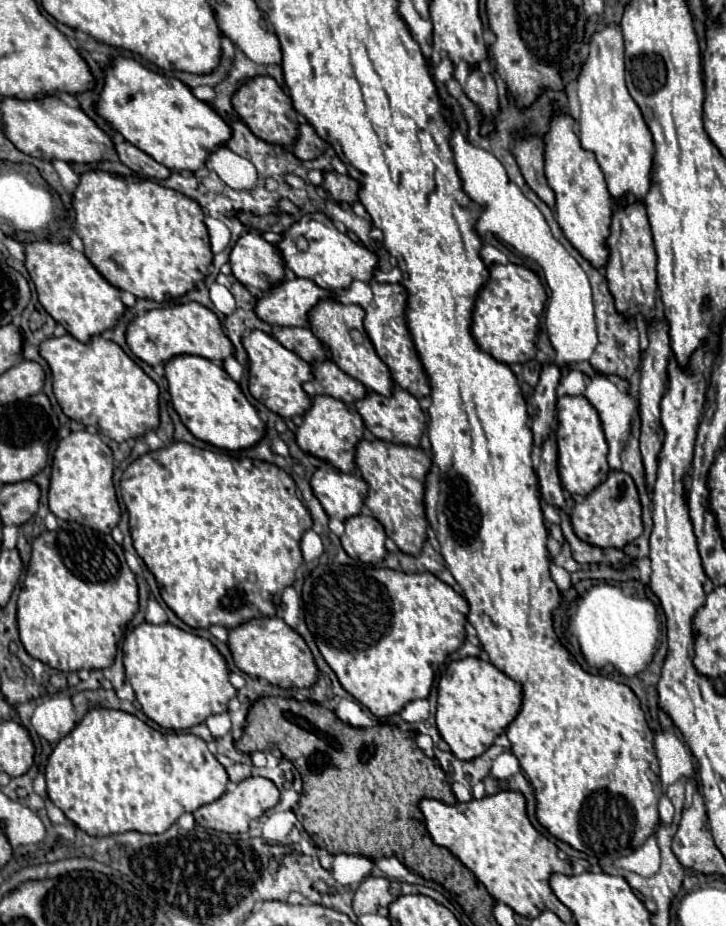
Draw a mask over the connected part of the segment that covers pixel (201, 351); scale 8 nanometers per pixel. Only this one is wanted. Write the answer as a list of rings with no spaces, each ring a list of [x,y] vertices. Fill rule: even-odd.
[[[182,303],[146,311],[134,317],[126,329],[126,343],[130,351],[148,365],[162,365],[176,355],[198,355],[210,361],[224,361],[232,355],[232,343],[222,331],[218,317],[200,303]]]

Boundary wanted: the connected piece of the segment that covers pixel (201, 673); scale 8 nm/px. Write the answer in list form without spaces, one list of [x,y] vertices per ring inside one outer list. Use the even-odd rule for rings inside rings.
[[[146,621],[140,623],[132,633],[126,635],[122,651],[124,651],[126,679],[136,693],[136,701],[140,703],[142,713],[164,729],[174,729],[174,731],[190,729],[202,723],[208,715],[228,711],[228,699],[236,697],[236,689],[228,681],[226,661],[218,653],[218,649],[208,639],[182,631],[170,623],[162,623],[162,625],[152,625]]]

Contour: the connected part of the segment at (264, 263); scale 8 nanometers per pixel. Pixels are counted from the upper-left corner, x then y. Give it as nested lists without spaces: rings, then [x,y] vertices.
[[[244,233],[230,253],[232,275],[248,287],[266,291],[284,279],[284,263],[276,247],[260,233]]]

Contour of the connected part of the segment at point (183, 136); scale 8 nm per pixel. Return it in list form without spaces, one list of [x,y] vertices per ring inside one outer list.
[[[114,57],[104,67],[104,85],[98,93],[96,113],[128,143],[152,155],[158,163],[178,171],[198,171],[208,153],[230,139],[230,127],[204,101],[196,99],[176,77],[158,75],[132,57]]]

